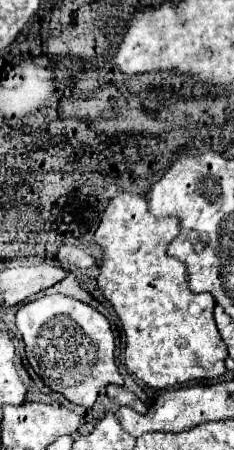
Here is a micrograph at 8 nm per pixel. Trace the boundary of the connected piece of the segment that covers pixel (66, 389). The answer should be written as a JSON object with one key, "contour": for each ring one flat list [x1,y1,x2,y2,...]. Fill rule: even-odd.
{"contour":[[66,295,42,297,18,309,16,327,24,337,30,367,52,391,64,395,68,401,92,407,100,389,110,383,124,383,114,363,114,335,110,323,90,305]]}

